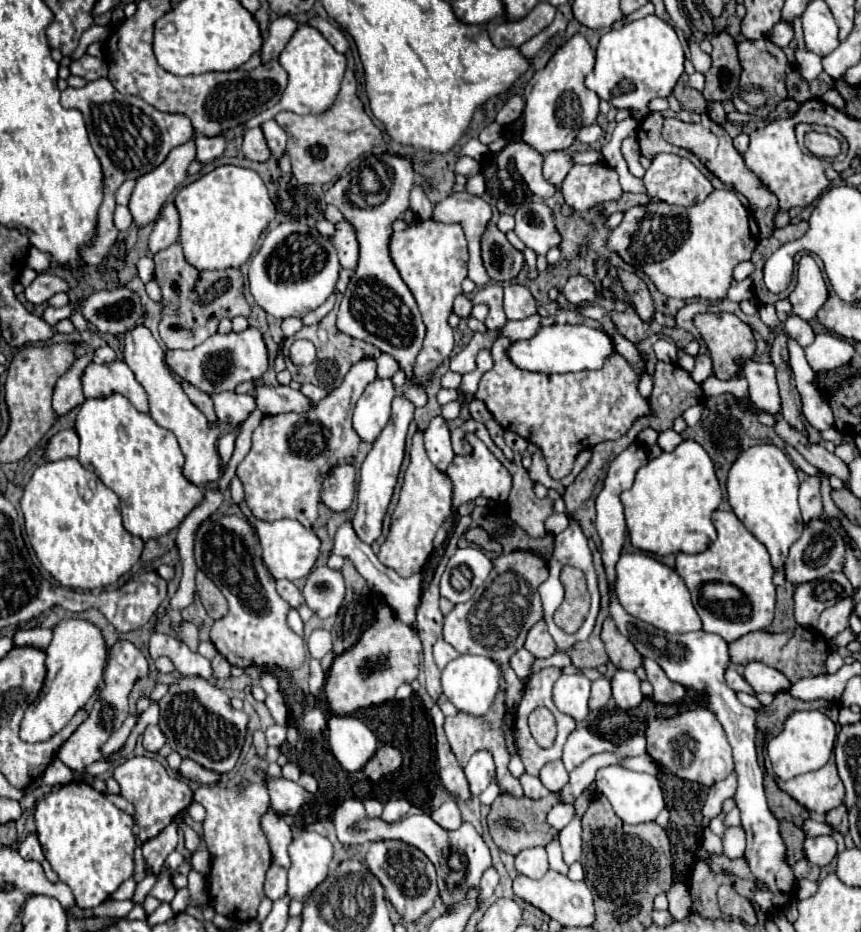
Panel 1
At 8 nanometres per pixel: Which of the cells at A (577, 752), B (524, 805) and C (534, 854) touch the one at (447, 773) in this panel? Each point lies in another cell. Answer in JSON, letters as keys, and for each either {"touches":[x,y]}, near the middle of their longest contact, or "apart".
{"A":"apart","B":"apart","C":"apart"}

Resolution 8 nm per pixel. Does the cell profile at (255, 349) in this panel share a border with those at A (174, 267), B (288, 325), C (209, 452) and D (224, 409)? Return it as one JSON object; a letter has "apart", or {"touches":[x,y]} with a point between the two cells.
{"A":{"touches":[194,346]},"B":"apart","C":{"touches":[168,366]},"D":{"touches":[221,391]}}

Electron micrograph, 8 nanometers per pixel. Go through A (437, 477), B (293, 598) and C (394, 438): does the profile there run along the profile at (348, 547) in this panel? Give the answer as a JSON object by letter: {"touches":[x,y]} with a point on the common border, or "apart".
{"A":{"touches":[393,569]},"B":"apart","C":{"touches":[357,535]}}

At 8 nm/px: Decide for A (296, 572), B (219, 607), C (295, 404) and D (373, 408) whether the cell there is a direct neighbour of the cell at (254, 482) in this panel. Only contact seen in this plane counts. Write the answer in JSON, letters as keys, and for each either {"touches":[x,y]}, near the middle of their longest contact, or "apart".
{"A":{"touches":[277,519]},"B":"apart","C":{"touches":[291,411]},"D":{"touches":[353,409]}}

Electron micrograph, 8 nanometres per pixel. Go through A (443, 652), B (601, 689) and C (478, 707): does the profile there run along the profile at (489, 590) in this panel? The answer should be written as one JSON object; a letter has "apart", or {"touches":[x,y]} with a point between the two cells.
{"A":{"touches":[454,648]},"B":"apart","C":{"touches":[483,656]}}

